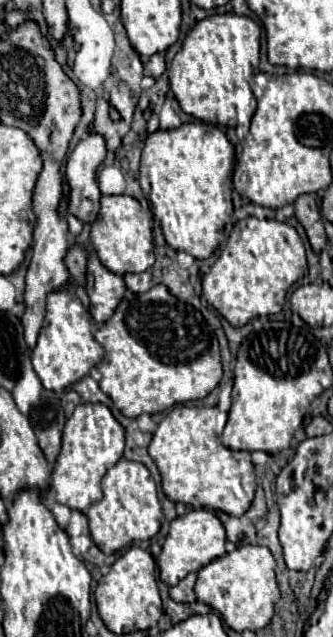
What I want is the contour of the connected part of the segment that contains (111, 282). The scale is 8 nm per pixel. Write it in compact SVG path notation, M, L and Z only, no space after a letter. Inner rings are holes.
M89 252L87 260L87 284L85 290L91 300L91 316L97 322L105 322L125 294L123 276L107 270L95 252Z

